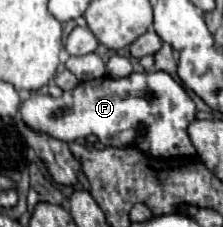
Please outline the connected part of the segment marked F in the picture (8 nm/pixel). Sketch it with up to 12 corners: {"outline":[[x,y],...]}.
{"outline":[[162,71],[22,103],[60,141],[196,155],[196,105]]}

